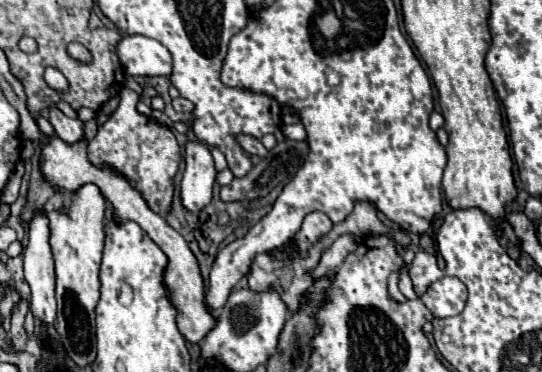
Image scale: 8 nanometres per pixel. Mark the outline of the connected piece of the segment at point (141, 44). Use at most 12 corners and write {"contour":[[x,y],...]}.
{"contour":[[146,36],[120,38],[130,76],[168,76],[170,52]]}

